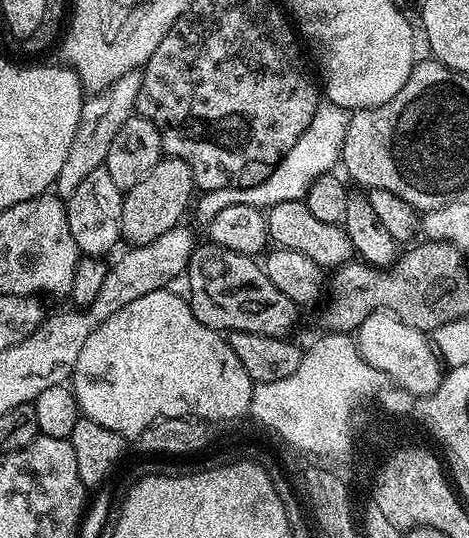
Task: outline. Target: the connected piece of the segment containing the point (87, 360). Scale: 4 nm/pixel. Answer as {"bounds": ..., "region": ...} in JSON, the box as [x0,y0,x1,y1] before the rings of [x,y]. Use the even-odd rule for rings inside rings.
{"bounds":[71,290,253,438],"region":[[[173,290],[143,294],[143,298],[127,302],[123,310],[111,314],[111,318],[107,318],[89,335],[87,342],[83,342],[83,350],[79,350],[71,377],[81,416],[126,438],[141,435],[160,417],[196,417],[216,422],[248,417],[253,386],[253,379],[247,370],[243,370],[243,362],[235,358],[235,350],[231,350],[228,339],[214,328],[203,326],[203,322],[195,318],[188,299],[184,295],[176,296]]]}

